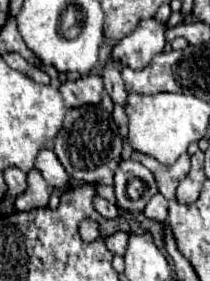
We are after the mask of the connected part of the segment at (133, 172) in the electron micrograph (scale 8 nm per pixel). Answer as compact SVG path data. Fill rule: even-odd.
M122 160L118 170L114 172L114 192L116 192L116 204L128 212L142 212L148 200L158 192L156 180L152 178L152 172L144 168L140 162L134 160ZM130 178L140 178L146 184L146 192L140 196L140 200L130 200L126 194L126 184Z

